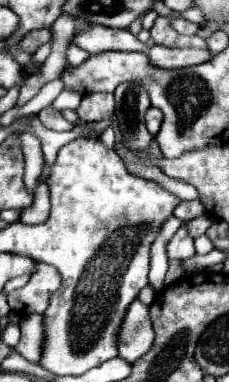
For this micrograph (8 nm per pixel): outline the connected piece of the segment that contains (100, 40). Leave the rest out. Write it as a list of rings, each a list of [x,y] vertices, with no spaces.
[[[99,24],[77,32],[73,36],[73,44],[79,48],[87,50],[89,54],[99,54],[99,52],[147,52],[149,44],[141,42],[137,36],[133,36],[129,30],[113,30],[113,28],[103,28]]]

